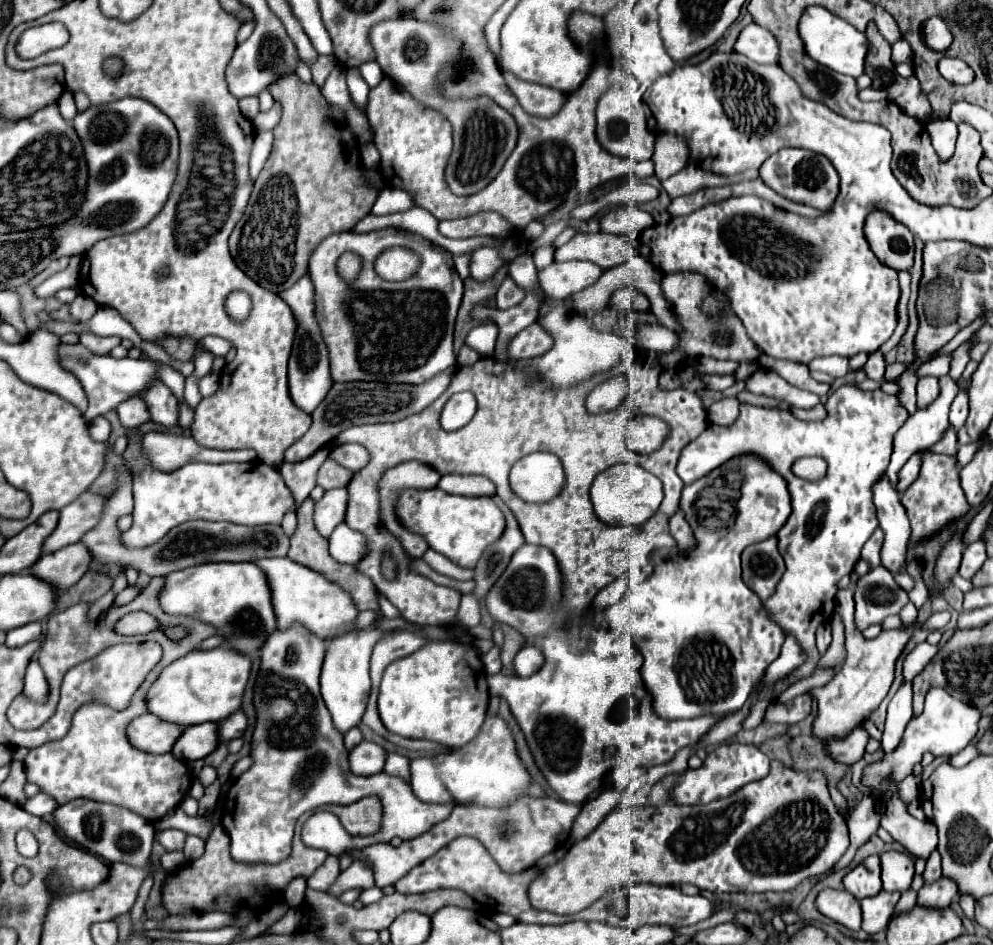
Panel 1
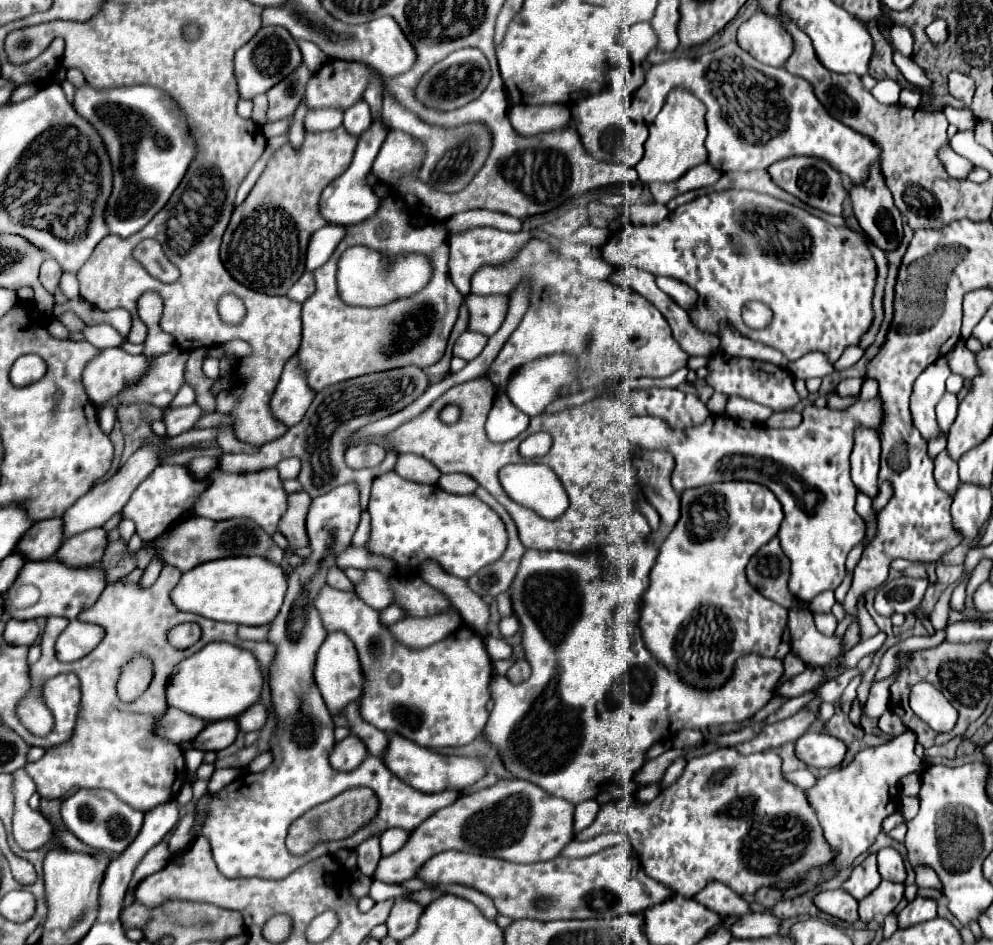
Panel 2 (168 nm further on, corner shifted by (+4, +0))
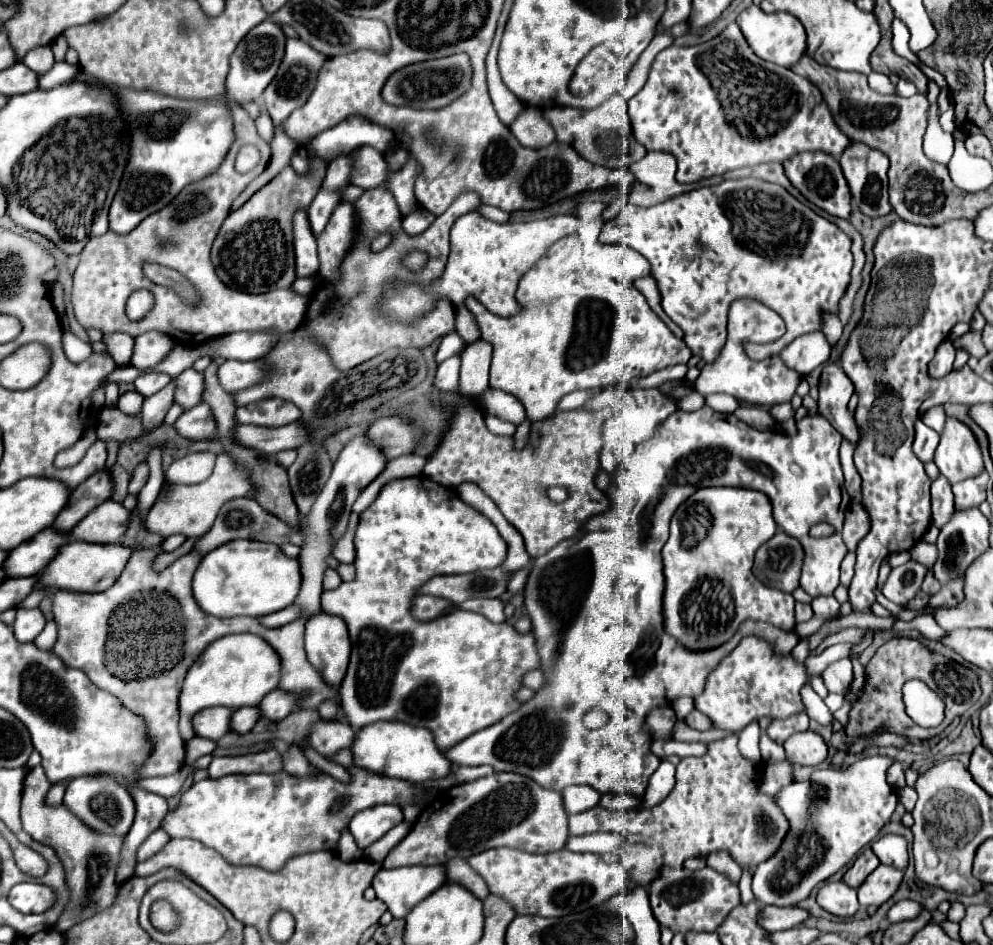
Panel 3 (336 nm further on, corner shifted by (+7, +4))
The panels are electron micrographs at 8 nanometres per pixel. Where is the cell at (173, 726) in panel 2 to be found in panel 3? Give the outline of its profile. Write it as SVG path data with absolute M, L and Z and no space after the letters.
M225 707L203 709L193 717L193 729L199 737L219 741L223 735L231 731L229 727L231 715L233 715L233 709L225 709Z

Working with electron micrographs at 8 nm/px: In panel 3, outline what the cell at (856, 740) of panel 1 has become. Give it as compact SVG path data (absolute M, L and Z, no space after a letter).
M813 731L805 733L795 733L785 741L785 751L787 751L787 761L789 763L799 763L799 765L819 765L827 757L827 745L821 735Z

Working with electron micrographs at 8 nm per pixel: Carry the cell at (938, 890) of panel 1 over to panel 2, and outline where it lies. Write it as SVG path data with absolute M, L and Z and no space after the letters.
M916 897L914 901L910 901L900 913L898 913L898 925L904 929L904 927L912 927L916 923L922 923L922 921L928 921L928 919L934 919L936 917L936 901L934 899L926 899L926 897Z

